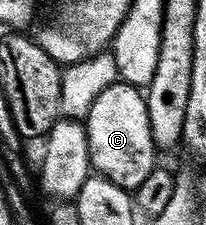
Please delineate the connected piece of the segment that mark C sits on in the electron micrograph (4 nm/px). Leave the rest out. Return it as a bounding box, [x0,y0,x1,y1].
[86,82,158,190]

